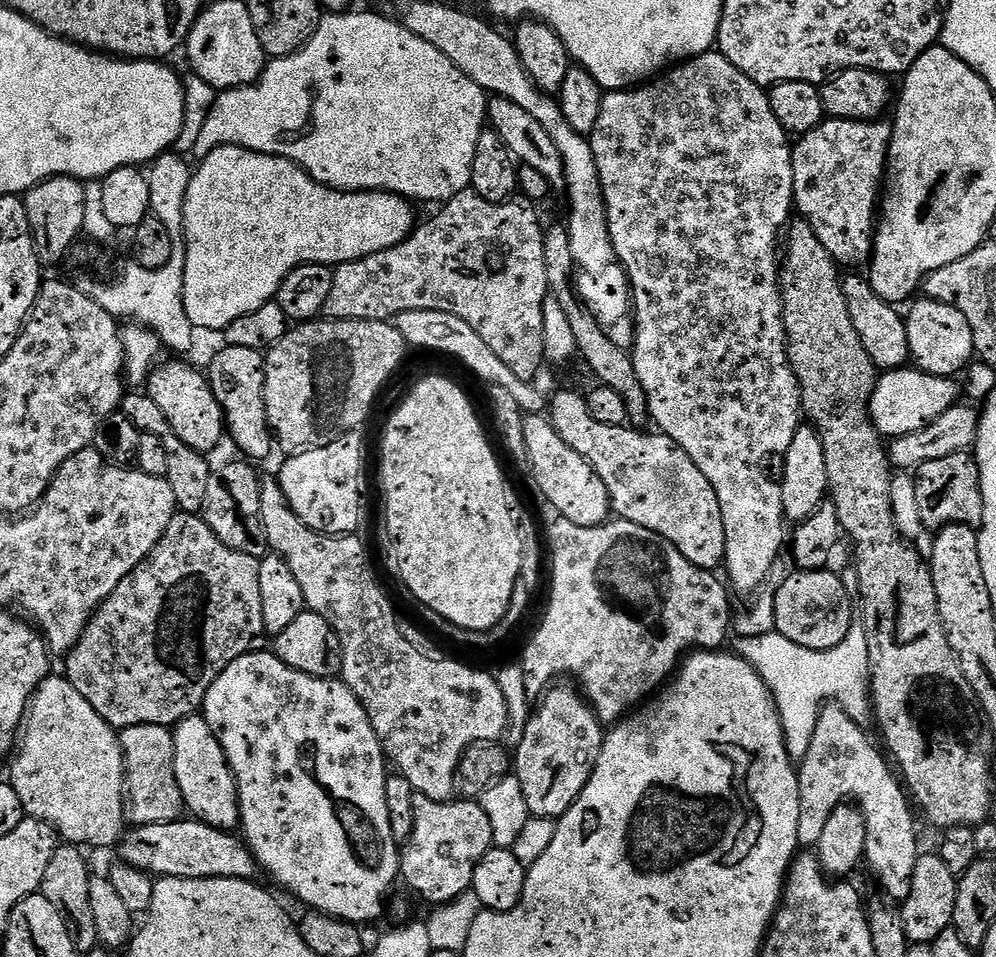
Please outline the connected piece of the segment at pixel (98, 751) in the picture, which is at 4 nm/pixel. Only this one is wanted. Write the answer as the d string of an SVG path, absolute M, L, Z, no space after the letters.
M49 675L47 680L43 680L32 696L32 702L28 705L27 717L22 725L22 735L19 737L18 747L11 757L11 760L13 760L12 765L8 768L7 779L14 786L14 790L18 790L18 798L22 798L25 817L46 822L56 830L57 837L61 841L68 840L64 842L72 846L89 844L92 848L115 849L123 840L126 831L126 825L124 825L124 820L126 824L126 769L124 766L124 750L120 745L120 732L112 728L106 722L106 718L102 718L102 714L98 714L98 710L94 710L94 706L90 706L90 702L86 702L86 698L82 698L82 694L78 694L78 690L74 690L74 686L68 679L63 675L56 675Z

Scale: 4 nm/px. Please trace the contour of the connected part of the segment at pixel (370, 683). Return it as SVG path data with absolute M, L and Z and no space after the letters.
M261 479L260 501L262 502L262 526L268 535L269 549L275 555L281 556L286 562L286 566L290 566L294 579L298 581L298 586L302 586L302 594L304 595L307 611L314 614L322 614L322 618L326 618L326 622L330 622L330 626L334 626L342 646L342 670L340 671L340 676L344 681L344 685L356 695L358 702L362 702L362 706L378 734L380 743L384 745L385 757L391 763L392 760L396 763L395 771L399 775L404 776L406 782L410 782L410 786L416 793L426 794L426 798L431 800L453 799L457 795L456 772L460 768L460 759L464 757L466 750L478 742L499 741L501 739L500 735L503 737L509 731L507 699L499 688L497 677L492 672L491 674L488 672L475 672L470 665L459 664L456 660L447 660L447 658L431 660L426 658L426 654L418 654L418 650L414 650L414 646L410 646L410 642L406 642L406 639L402 638L402 633L398 630L398 613L392 609L392 600L384 593L384 588L380 585L380 580L376 577L375 570L368 565L368 548L359 540L361 538L359 535L328 536L324 532L316 532L310 526L306 526L302 522L302 518L298 518L298 514L294 514L290 502L286 502L286 494L282 490L279 479Z

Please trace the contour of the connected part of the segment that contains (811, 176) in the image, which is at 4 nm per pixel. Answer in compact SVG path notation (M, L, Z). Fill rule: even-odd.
M825 119L814 130L795 141L792 150L794 166L794 208L818 234L818 242L826 246L837 265L864 264L872 258L872 241L876 239L878 201L886 180L888 147L892 144L891 123L879 120Z

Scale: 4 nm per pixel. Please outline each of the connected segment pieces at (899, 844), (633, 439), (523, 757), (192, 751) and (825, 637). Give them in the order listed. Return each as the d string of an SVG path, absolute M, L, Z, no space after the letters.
M824 706L820 709L813 737L810 738L809 750L798 764L798 838L801 845L815 846L818 838L822 838L822 829L830 814L836 807L845 802L855 802L866 818L866 848L864 860L876 871L880 884L896 899L902 902L910 894L914 866L918 859L916 852L916 820L912 817L913 805L905 785L898 779L897 773L890 767L885 753L875 748L868 741L865 729L846 714L846 710L837 706Z
M562 390L551 399L548 414L563 441L582 454L602 478L611 511L619 519L654 530L654 534L669 540L694 566L716 570L723 565L726 530L722 530L718 494L714 494L714 486L710 486L706 474L694 466L690 454L678 442L655 431L603 425L590 414L587 399L572 390Z
M560 686L549 687L537 703L541 704L537 708L535 705L534 711L528 717L525 733L514 748L514 775L521 784L526 806L532 816L559 818L568 813L570 806L574 806L586 782L590 782L594 774L606 735L605 725L601 724L596 711L575 687L572 687L573 689L556 687Z
M203 715L187 716L180 724L175 725L172 741L174 770L178 786L182 790L185 809L204 824L225 830L235 829L240 822L240 799L236 779L218 738L214 738L214 730L210 730Z
M792 570L792 573L780 584L780 589L774 592L776 597L775 631L780 632L791 642L810 651L826 651L838 646L849 634L854 596L848 593L844 580L835 576L832 570L818 572L802 572Z

